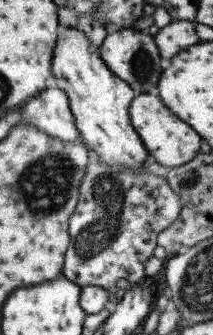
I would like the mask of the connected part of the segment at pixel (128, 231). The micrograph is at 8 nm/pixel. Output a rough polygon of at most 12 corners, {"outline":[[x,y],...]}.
{"outline":[[89,152],[63,278],[146,277],[179,197],[150,161]]}

